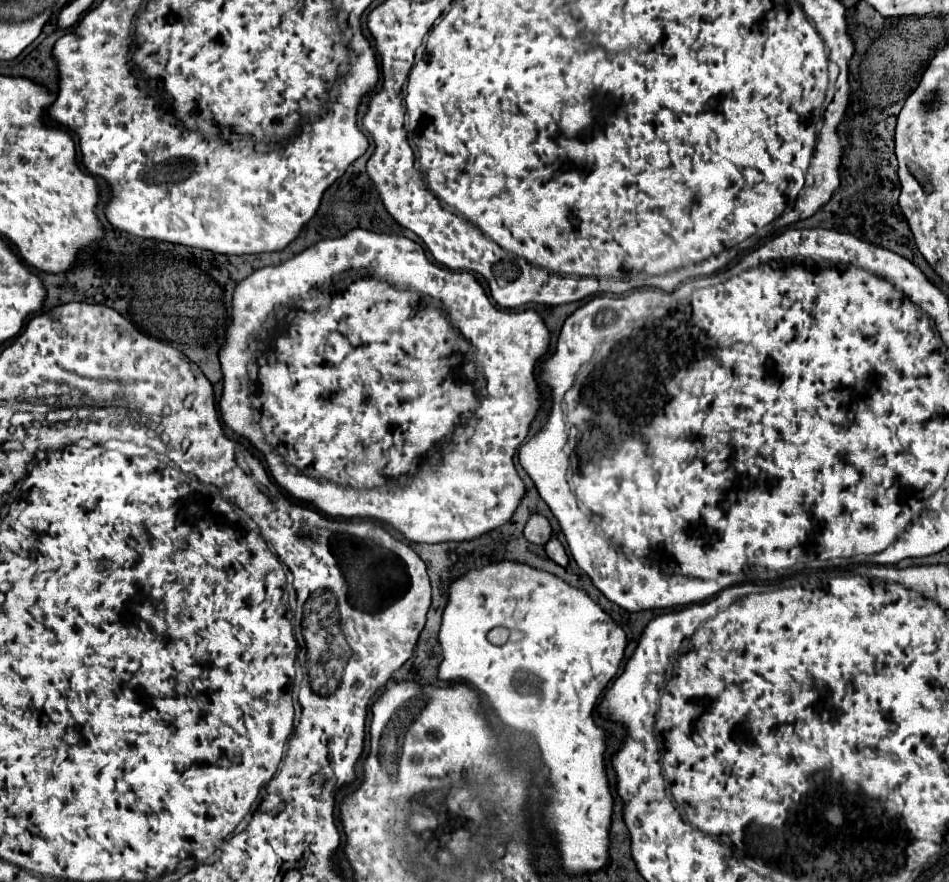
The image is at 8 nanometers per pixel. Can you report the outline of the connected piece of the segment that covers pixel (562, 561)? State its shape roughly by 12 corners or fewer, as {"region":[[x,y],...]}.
{"region":[[555,536],[545,544],[545,552],[553,562],[569,564],[565,548]]}

